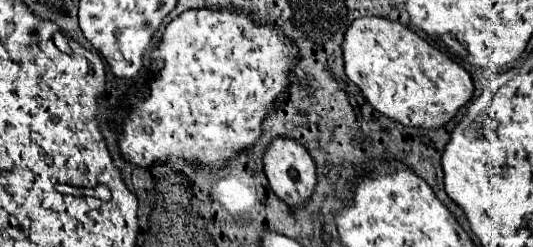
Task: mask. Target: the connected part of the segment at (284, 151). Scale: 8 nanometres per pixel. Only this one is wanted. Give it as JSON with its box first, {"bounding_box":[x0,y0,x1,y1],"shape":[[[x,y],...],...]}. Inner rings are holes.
{"bounding_box":[262,137,316,207],"shape":[[[274,137],[268,149],[264,151],[262,161],[264,161],[264,173],[268,177],[268,183],[280,199],[284,199],[292,207],[308,201],[308,195],[312,195],[312,183],[316,183],[316,167],[306,147],[302,147],[290,137]]]}

